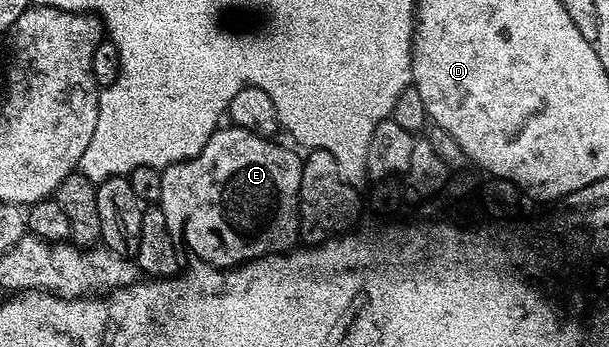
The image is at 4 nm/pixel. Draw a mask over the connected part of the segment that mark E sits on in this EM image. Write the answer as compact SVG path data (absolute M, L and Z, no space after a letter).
M234 124L224 125L187 162L165 167L161 172L158 205L165 212L169 232L178 236L196 254L200 263L220 268L241 266L255 258L290 251L299 233L299 185L303 158L287 146L278 146L270 137L254 134Z

